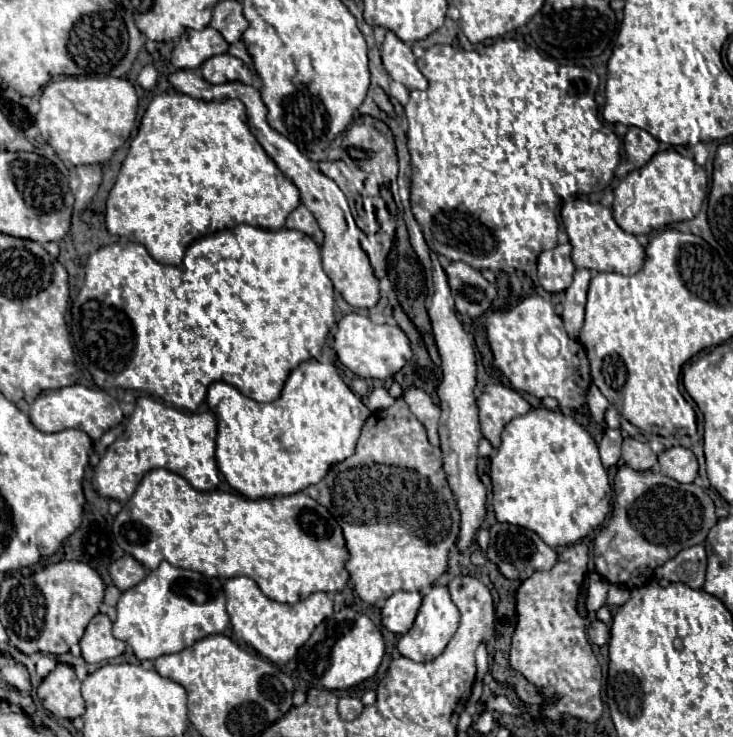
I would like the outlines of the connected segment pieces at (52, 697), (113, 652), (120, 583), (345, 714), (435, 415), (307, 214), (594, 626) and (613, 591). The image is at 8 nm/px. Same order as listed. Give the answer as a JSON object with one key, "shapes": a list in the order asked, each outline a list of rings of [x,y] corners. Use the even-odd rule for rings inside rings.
{"shapes":[[[[59,663],[43,679],[43,683],[37,689],[37,697],[39,697],[39,703],[59,719],[75,719],[75,717],[81,717],[85,711],[85,701],[81,697],[81,681],[75,677],[75,671],[65,663]]],[[[97,613],[89,621],[79,645],[81,645],[81,655],[87,663],[101,663],[101,661],[113,659],[125,651],[125,643],[113,637],[111,621],[103,613]]],[[[123,555],[123,557],[119,557],[117,561],[111,563],[109,575],[111,575],[111,579],[113,579],[113,583],[115,583],[117,589],[127,591],[127,589],[135,587],[139,581],[145,579],[147,569],[135,557]]],[[[341,697],[339,699],[339,715],[341,715],[341,719],[353,721],[353,719],[357,719],[361,715],[361,711],[363,711],[361,699],[357,699],[357,697]]],[[[409,387],[403,395],[405,403],[409,405],[409,411],[425,425],[427,433],[429,433],[429,441],[433,445],[439,445],[439,435],[437,435],[437,423],[439,423],[439,413],[441,409],[429,399],[429,395],[423,389],[417,387]]],[[[299,205],[289,217],[287,217],[287,229],[297,229],[303,231],[305,235],[309,235],[319,247],[323,245],[323,231],[319,229],[315,217],[311,215],[311,211],[305,205]]],[[[595,619],[595,621],[587,627],[587,637],[589,637],[591,643],[603,647],[603,645],[609,641],[609,629],[607,629],[605,623],[601,623],[601,621]]],[[[611,584],[607,594],[607,604],[621,606],[627,602],[630,597],[630,592],[625,587]]]]}

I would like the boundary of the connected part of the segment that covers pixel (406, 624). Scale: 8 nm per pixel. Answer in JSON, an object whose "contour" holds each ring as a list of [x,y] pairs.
{"contour":[[[397,591],[395,595],[391,595],[381,611],[381,619],[383,625],[397,635],[403,635],[411,629],[415,615],[421,607],[421,593],[409,593],[409,591]]]}

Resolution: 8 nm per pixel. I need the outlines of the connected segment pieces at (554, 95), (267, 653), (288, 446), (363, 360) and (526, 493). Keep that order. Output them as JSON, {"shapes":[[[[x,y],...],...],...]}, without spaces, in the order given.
{"shapes":[[[[497,39],[491,45],[483,45],[482,49],[463,51],[455,49],[451,45],[433,45],[425,51],[421,59],[417,59],[419,71],[427,77],[429,87],[425,91],[411,91],[409,103],[405,105],[407,115],[407,145],[411,153],[411,211],[415,219],[423,227],[423,235],[427,245],[437,251],[443,259],[451,261],[463,261],[479,271],[491,269],[491,271],[505,271],[505,269],[519,269],[527,265],[529,261],[535,261],[541,251],[553,249],[557,245],[557,217],[555,211],[563,197],[571,195],[587,195],[595,191],[603,191],[611,179],[613,171],[619,165],[619,139],[617,135],[599,121],[597,117],[597,103],[595,103],[595,91],[599,85],[597,73],[577,67],[577,65],[559,65],[554,59],[545,59],[535,47],[529,47],[525,41],[519,39]]],[[[249,577],[227,579],[223,591],[227,597],[227,613],[231,617],[235,639],[253,647],[261,657],[277,665],[295,658],[299,647],[311,637],[311,631],[333,613],[333,601],[327,597],[327,593],[313,593],[295,605],[283,605],[267,599],[257,583]]],[[[305,361],[295,367],[281,391],[281,397],[273,403],[257,403],[241,395],[233,385],[219,381],[209,387],[207,405],[217,417],[217,465],[227,483],[247,499],[293,495],[319,483],[331,465],[341,463],[355,453],[361,427],[371,415],[367,405],[343,383],[337,367],[319,361]]],[[[349,313],[337,323],[335,333],[335,351],[339,361],[351,369],[361,379],[387,379],[395,375],[409,359],[411,359],[411,345],[407,335],[397,325],[377,325],[371,323],[367,315]]],[[[545,407],[531,409],[527,415],[515,417],[505,427],[501,439],[501,447],[490,459],[489,472],[497,521],[507,521],[535,531],[549,547],[577,543],[603,525],[611,511],[613,491],[593,437],[575,419]]]]}

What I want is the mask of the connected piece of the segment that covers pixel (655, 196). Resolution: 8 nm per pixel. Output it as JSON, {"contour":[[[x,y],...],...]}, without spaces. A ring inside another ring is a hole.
{"contour":[[[675,149],[659,151],[653,159],[631,171],[617,187],[613,201],[613,215],[619,227],[631,235],[651,235],[671,223],[693,219],[706,197],[709,177],[693,159],[679,155]]]}

